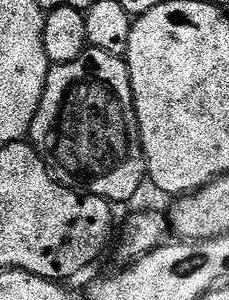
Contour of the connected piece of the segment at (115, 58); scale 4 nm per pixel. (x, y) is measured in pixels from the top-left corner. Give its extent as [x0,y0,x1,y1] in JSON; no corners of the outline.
[29,48,146,204]

